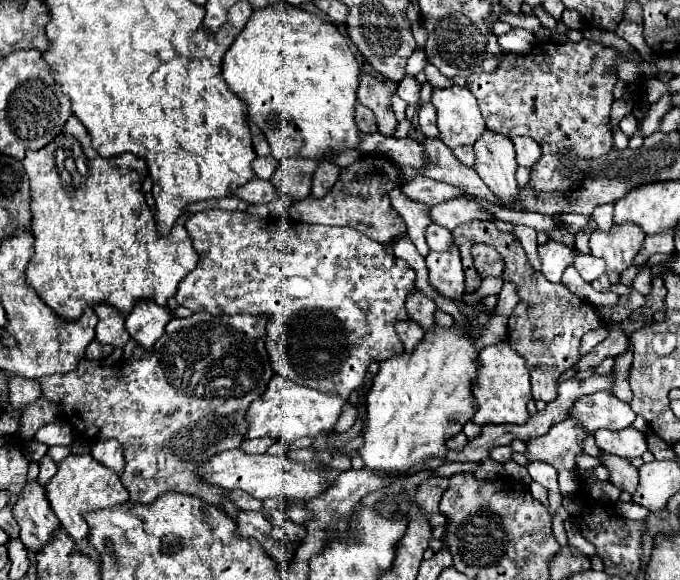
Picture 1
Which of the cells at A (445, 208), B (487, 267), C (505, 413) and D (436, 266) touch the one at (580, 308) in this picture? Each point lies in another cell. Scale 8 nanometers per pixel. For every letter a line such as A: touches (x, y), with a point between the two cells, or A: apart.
A: touches (469, 220)
B: touches (493, 249)
C: touches (526, 364)
D: touches (461, 262)

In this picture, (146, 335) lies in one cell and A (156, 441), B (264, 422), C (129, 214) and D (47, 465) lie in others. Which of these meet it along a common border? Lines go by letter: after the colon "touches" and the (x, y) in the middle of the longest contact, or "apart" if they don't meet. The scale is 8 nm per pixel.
A: touches (157, 340)
B: apart
C: touches (147, 299)
D: apart

